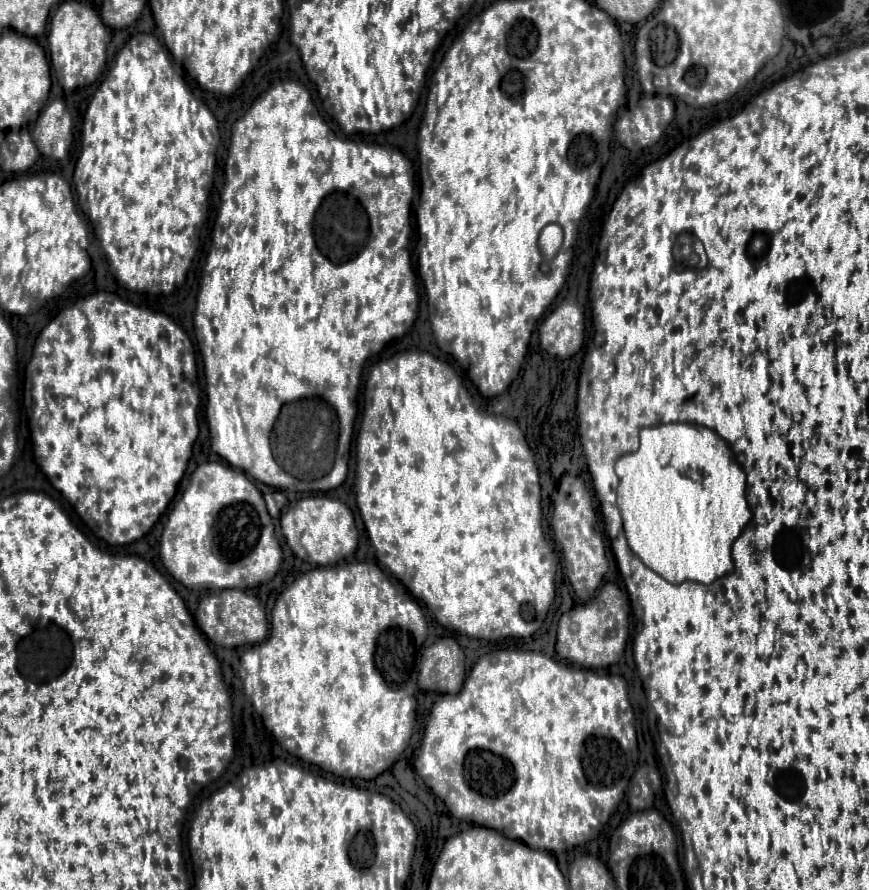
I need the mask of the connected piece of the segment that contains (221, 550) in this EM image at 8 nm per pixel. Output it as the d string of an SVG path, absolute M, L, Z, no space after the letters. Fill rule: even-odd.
M208 461L192 473L182 499L170 509L160 541L160 559L168 573L188 589L250 589L270 581L280 569L282 549L276 533L274 539L272 533L272 519L256 485L242 471L218 461Z

